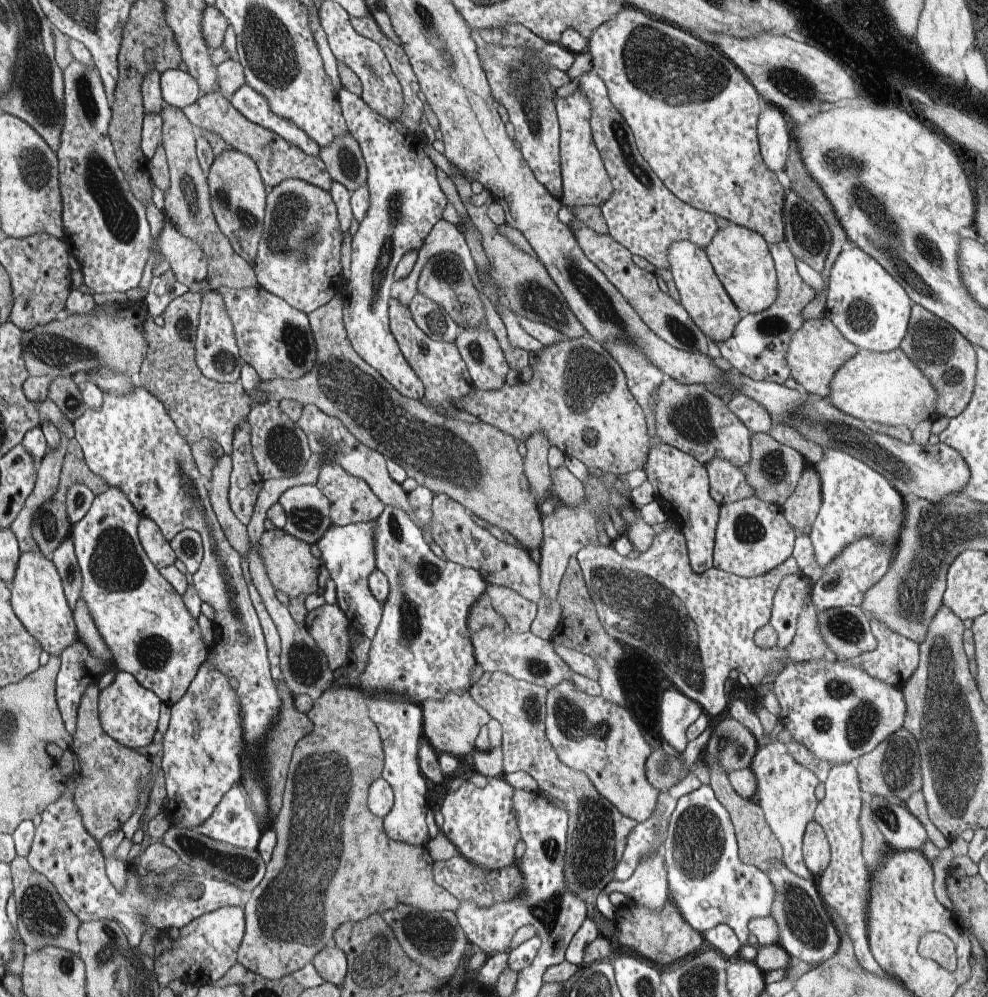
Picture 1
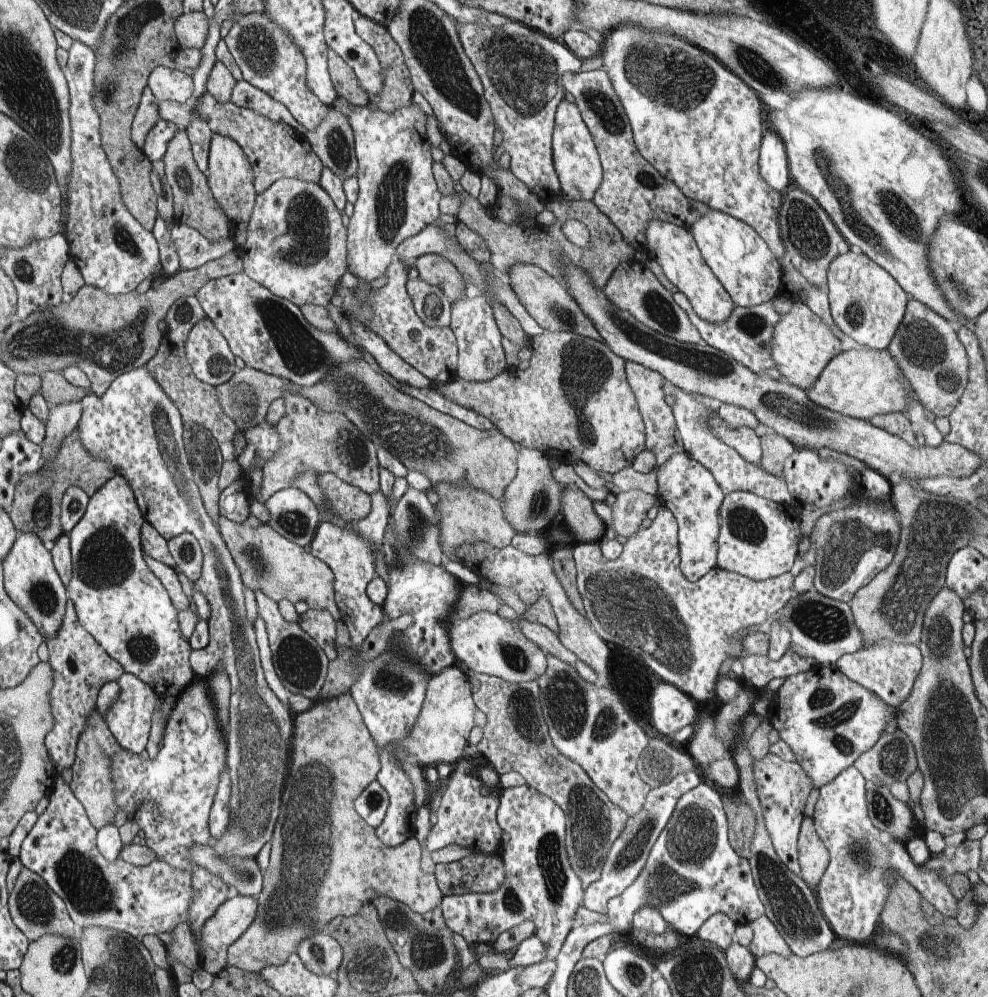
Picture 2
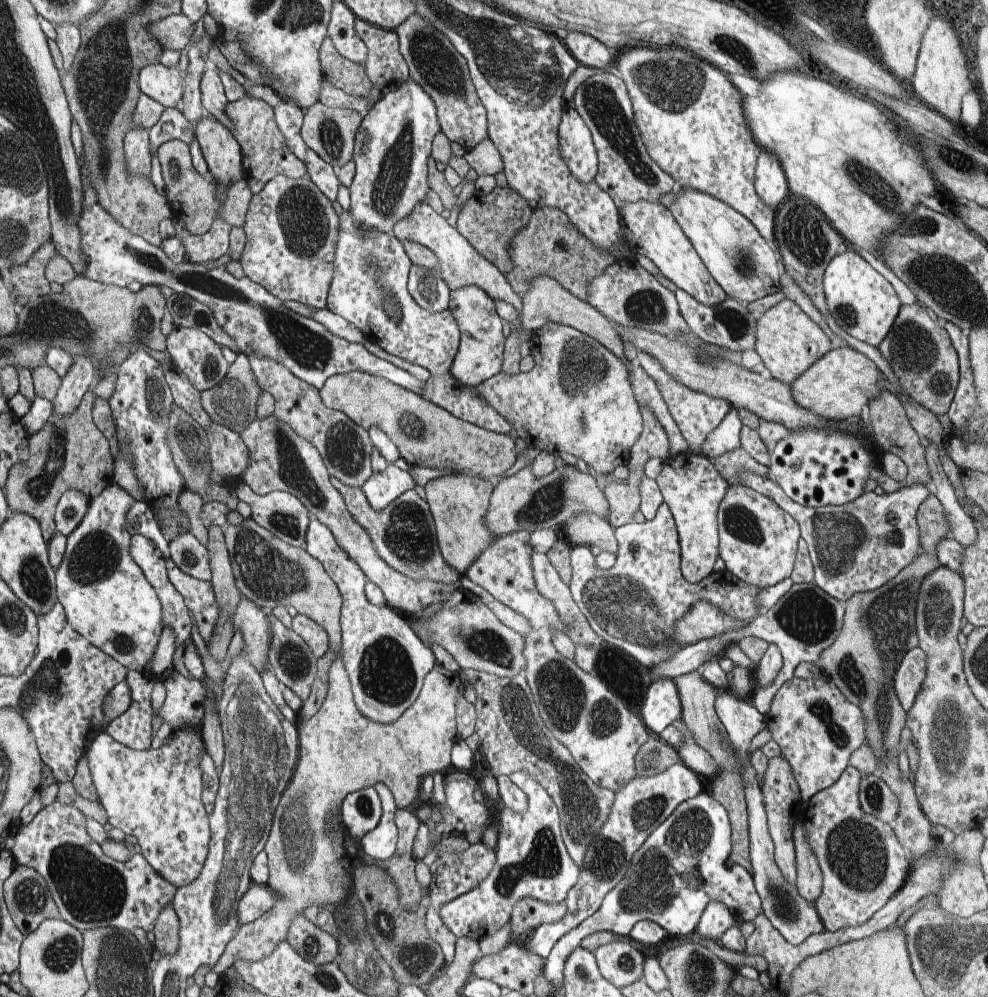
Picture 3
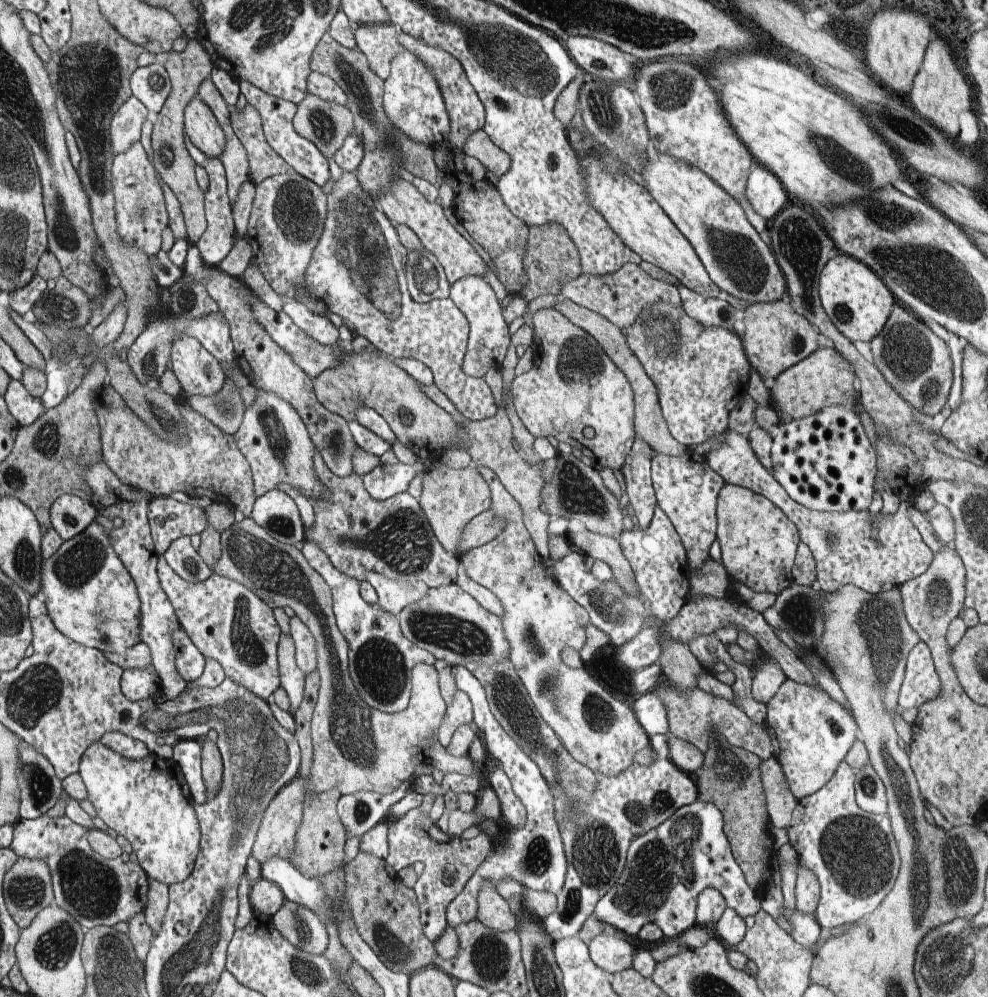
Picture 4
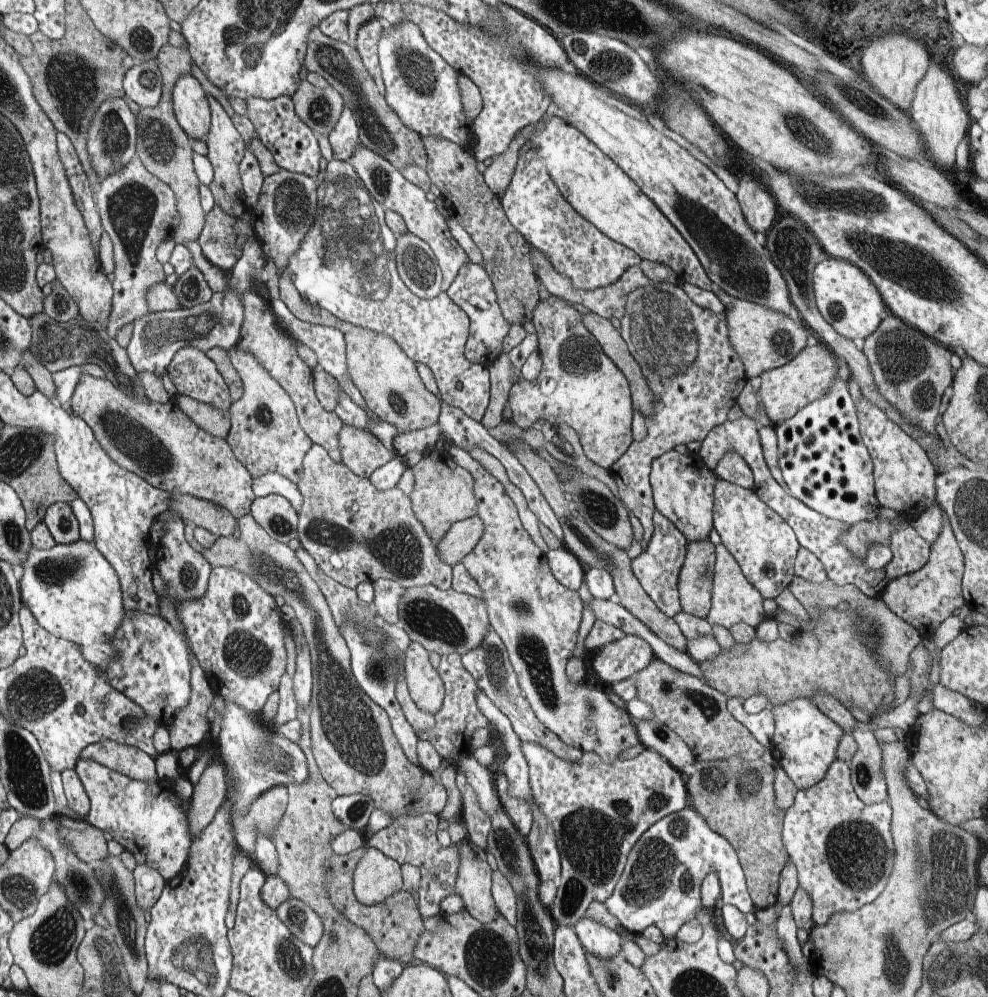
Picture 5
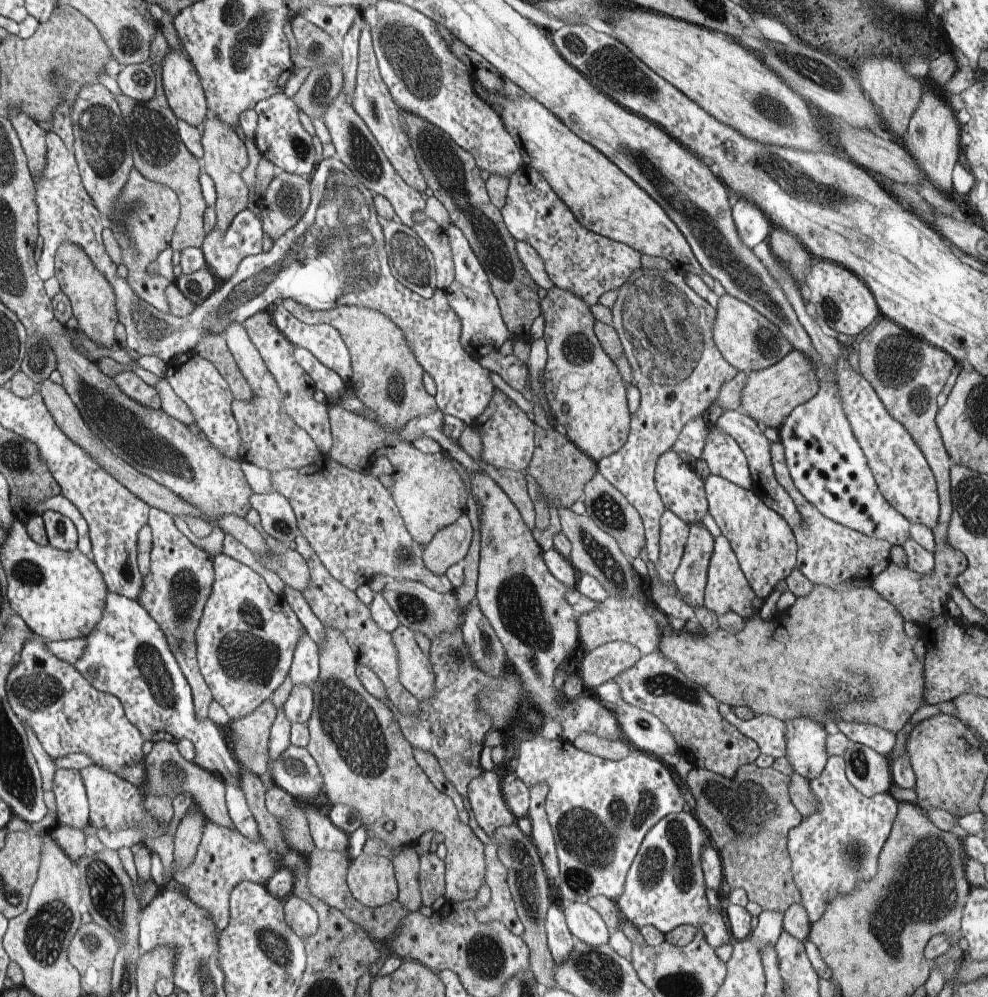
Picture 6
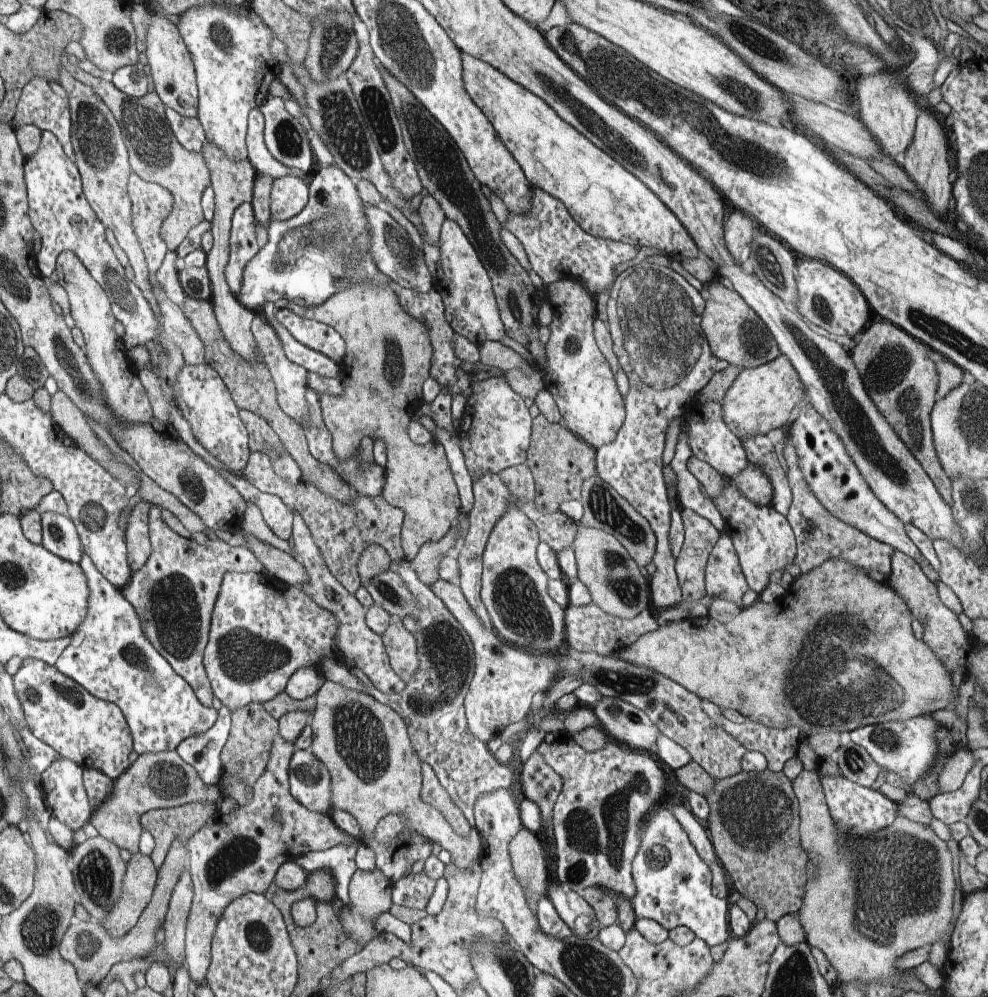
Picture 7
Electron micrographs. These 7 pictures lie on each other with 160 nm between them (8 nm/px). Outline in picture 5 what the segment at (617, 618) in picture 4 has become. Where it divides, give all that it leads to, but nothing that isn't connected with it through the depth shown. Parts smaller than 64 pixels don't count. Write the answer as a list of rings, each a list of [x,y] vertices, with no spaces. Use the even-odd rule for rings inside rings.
[[[662,513],[653,514],[654,532],[643,551],[632,559],[634,576],[643,586],[646,594],[667,617],[674,618],[683,610],[679,601],[679,574],[683,565],[688,539]],[[565,546],[561,549],[550,549],[545,555],[556,580],[574,592],[580,590],[580,584],[584,582],[585,573],[577,556]]]

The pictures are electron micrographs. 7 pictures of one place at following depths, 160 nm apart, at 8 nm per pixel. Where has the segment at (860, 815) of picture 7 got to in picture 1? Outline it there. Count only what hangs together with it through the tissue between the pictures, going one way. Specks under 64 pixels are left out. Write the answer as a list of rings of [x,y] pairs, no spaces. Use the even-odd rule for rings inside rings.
[[[848,762],[832,766],[824,782],[825,796],[819,800],[814,820],[819,822],[827,834],[831,846],[829,866],[816,879],[817,888],[829,911],[834,911],[838,928],[844,928],[853,942],[857,961],[864,970],[884,977],[885,972],[875,961],[867,937],[867,906],[870,896],[871,874],[862,854],[862,829],[859,823],[861,806],[866,799],[862,794],[856,763]]]

